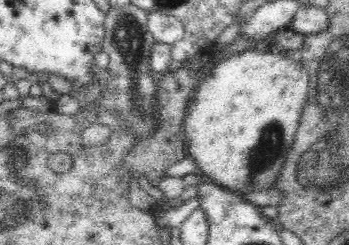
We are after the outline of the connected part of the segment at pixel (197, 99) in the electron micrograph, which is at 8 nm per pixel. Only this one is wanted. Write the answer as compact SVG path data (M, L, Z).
M252 47L241 53L234 53L232 56L227 55L222 57L222 61L218 62L210 71L202 74L201 82L196 88L195 93L190 100L185 117L183 120L183 134L186 139L188 153L197 163L198 172L203 178L211 180L216 184L224 187L238 195L243 196L248 190L262 190L262 188L275 188L275 182L279 177L280 169L283 167L287 152L294 142L302 111L310 96L310 88L312 84L309 82L309 72L306 65L300 62L295 62L292 58L288 58L282 52L270 50L267 47Z

